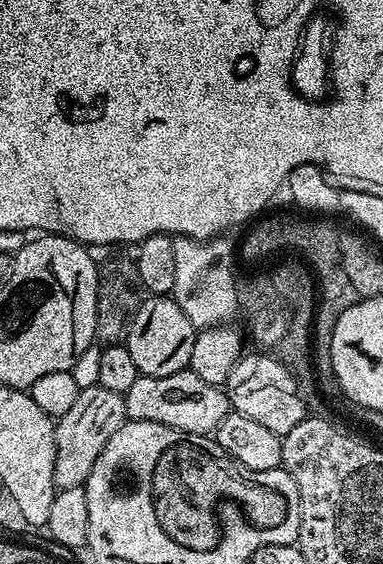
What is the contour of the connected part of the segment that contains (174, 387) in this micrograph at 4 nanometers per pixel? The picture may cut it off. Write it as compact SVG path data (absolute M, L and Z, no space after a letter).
M189 368L173 372L173 376L140 376L133 380L133 388L123 395L127 417L132 422L160 422L190 434L210 435L229 412L227 392L223 386L214 386Z

